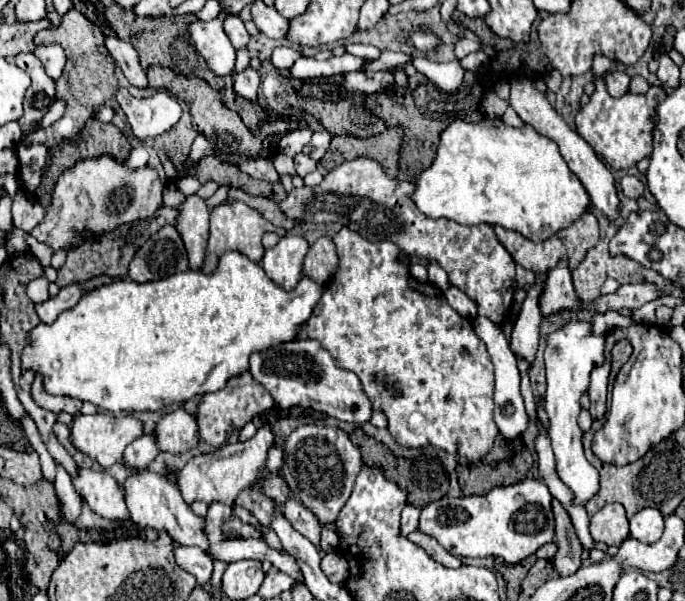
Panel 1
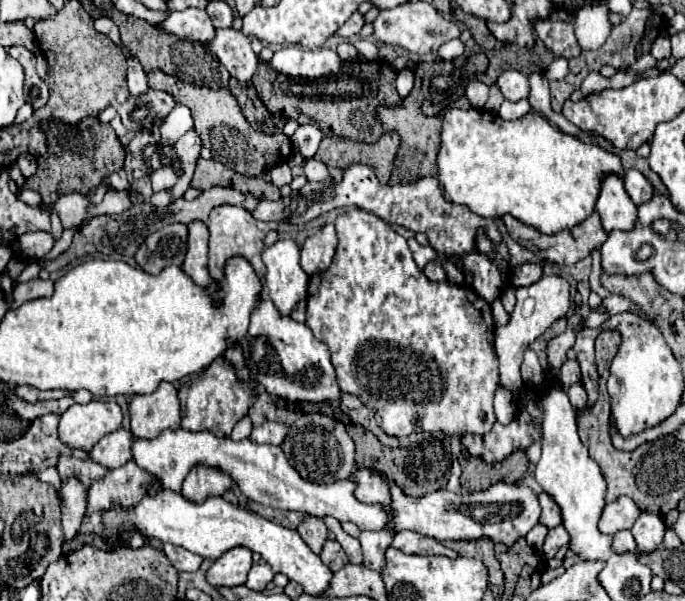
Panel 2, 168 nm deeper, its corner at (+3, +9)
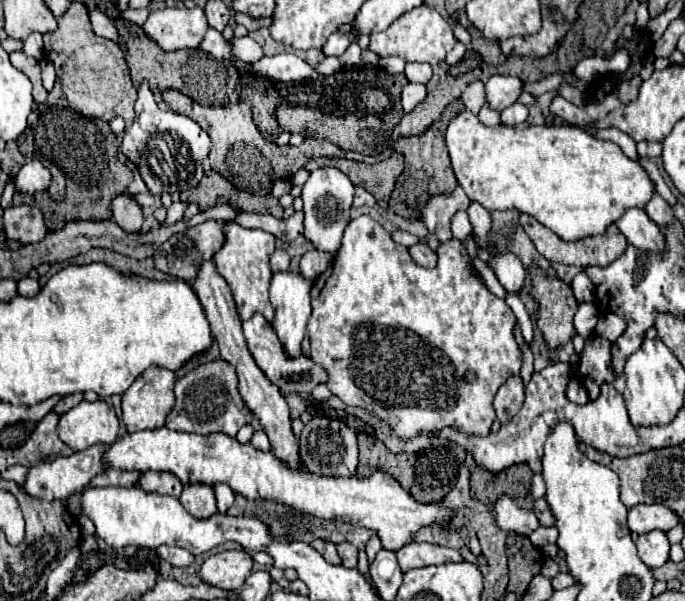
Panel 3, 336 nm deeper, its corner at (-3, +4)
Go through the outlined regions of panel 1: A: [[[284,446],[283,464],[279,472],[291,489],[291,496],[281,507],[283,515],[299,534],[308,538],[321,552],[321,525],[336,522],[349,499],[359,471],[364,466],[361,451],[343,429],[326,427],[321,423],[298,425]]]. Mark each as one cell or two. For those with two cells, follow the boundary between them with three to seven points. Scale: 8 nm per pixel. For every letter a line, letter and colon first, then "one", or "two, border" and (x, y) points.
A: two, border (290, 496), (298, 499), (321, 524)

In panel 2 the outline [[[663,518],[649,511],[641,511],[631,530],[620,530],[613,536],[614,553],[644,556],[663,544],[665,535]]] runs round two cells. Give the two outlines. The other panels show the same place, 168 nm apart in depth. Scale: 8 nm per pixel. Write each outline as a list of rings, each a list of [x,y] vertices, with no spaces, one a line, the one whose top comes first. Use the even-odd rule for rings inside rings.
[[[641,511],[631,532],[636,540],[637,549],[651,553],[663,544],[665,530],[663,518],[649,511]]]
[[[620,530],[613,536],[612,550],[614,553],[644,556],[647,552],[642,552],[637,549],[636,540],[632,535],[631,530]]]

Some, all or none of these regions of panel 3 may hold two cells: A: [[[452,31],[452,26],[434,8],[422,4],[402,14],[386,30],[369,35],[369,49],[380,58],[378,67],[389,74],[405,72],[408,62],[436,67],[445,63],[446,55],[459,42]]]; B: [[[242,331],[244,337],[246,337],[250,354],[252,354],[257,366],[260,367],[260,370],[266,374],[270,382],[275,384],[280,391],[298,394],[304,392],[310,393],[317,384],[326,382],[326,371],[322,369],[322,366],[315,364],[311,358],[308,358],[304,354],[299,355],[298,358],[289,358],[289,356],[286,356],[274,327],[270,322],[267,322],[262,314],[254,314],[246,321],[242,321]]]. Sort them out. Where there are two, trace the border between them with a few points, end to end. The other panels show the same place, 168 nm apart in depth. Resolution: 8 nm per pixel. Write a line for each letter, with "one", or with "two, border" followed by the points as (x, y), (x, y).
A: two, border (380, 58), (386, 55), (398, 55), (407, 62)
B: one

